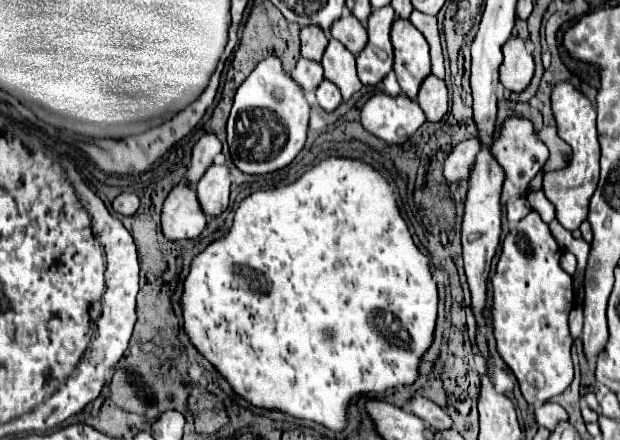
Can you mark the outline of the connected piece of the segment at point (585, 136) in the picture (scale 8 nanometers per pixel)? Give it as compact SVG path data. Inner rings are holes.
M557 83L553 89L551 101L553 101L553 113L557 119L559 137L571 145L573 157L569 167L543 175L543 191L557 209L557 221L565 229L573 231L573 229L579 229L579 225L587 219L589 197L593 195L597 187L599 153L601 153L599 141L597 141L597 129L595 129L597 113L595 113L595 107L589 103L589 99L569 83Z

